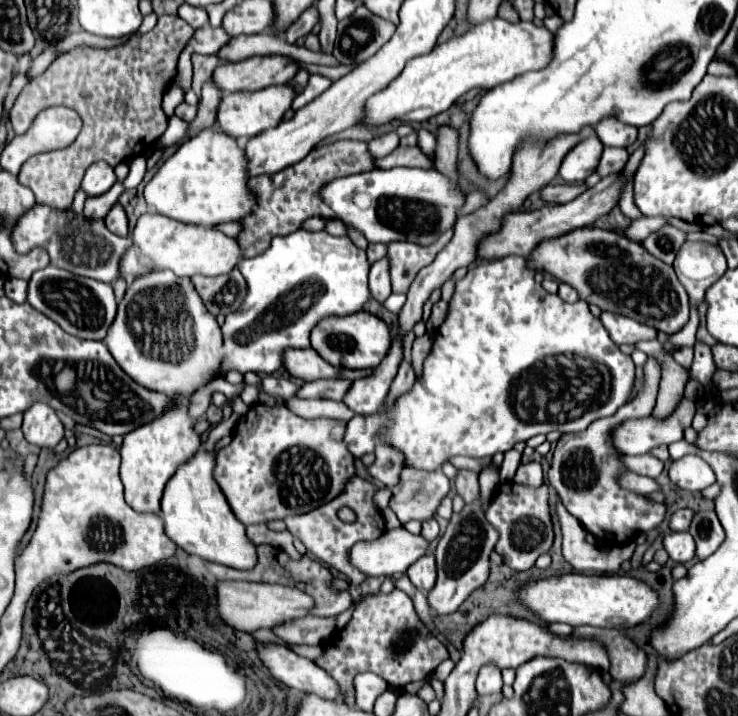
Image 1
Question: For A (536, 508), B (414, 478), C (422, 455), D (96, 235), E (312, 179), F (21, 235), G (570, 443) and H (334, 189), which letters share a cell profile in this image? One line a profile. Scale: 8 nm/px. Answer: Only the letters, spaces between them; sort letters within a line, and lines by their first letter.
A
B
C
D F
E
G
H

